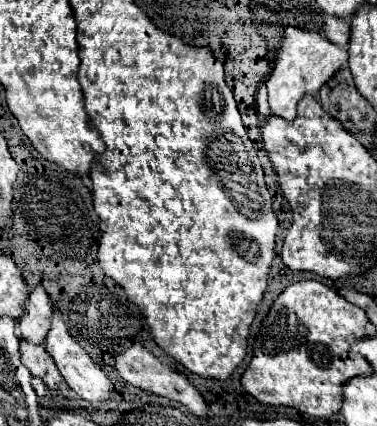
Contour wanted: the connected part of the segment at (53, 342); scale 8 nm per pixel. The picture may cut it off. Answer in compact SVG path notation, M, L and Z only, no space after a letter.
M53 312L53 328L49 330L49 336L45 340L45 350L51 354L51 358L55 360L61 376L65 378L65 382L69 384L69 388L73 392L79 394L79 398L87 400L89 404L93 404L93 408L101 408L101 402L109 400L113 394L113 382L109 380L109 376L89 358L89 354L71 338L71 334L67 332L67 326L63 324L61 312Z

